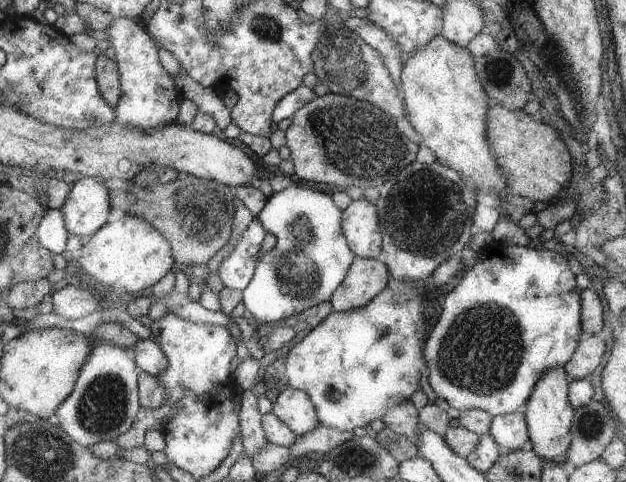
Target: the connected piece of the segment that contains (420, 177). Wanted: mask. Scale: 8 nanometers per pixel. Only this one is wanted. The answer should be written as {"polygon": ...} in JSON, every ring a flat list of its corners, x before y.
{"polygon":[[438,161,431,165,414,162,379,188,380,198,376,205,382,225,382,260,390,268,391,276,401,281,429,279,441,263,449,257,459,256,463,249,468,248,473,213,469,211,469,205,463,201,463,187,466,182,457,171]]}

